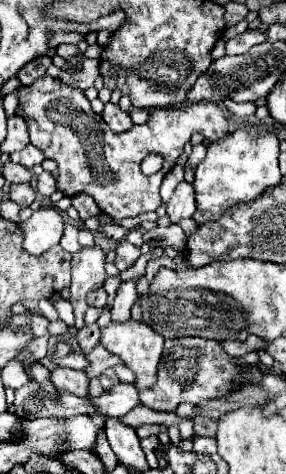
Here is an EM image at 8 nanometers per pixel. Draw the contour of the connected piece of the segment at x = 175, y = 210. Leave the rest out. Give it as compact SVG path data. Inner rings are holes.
M180 182L176 186L172 198L168 200L168 216L176 224L182 218L192 218L194 210L196 210L196 200L194 200L194 192L192 192L192 184Z

